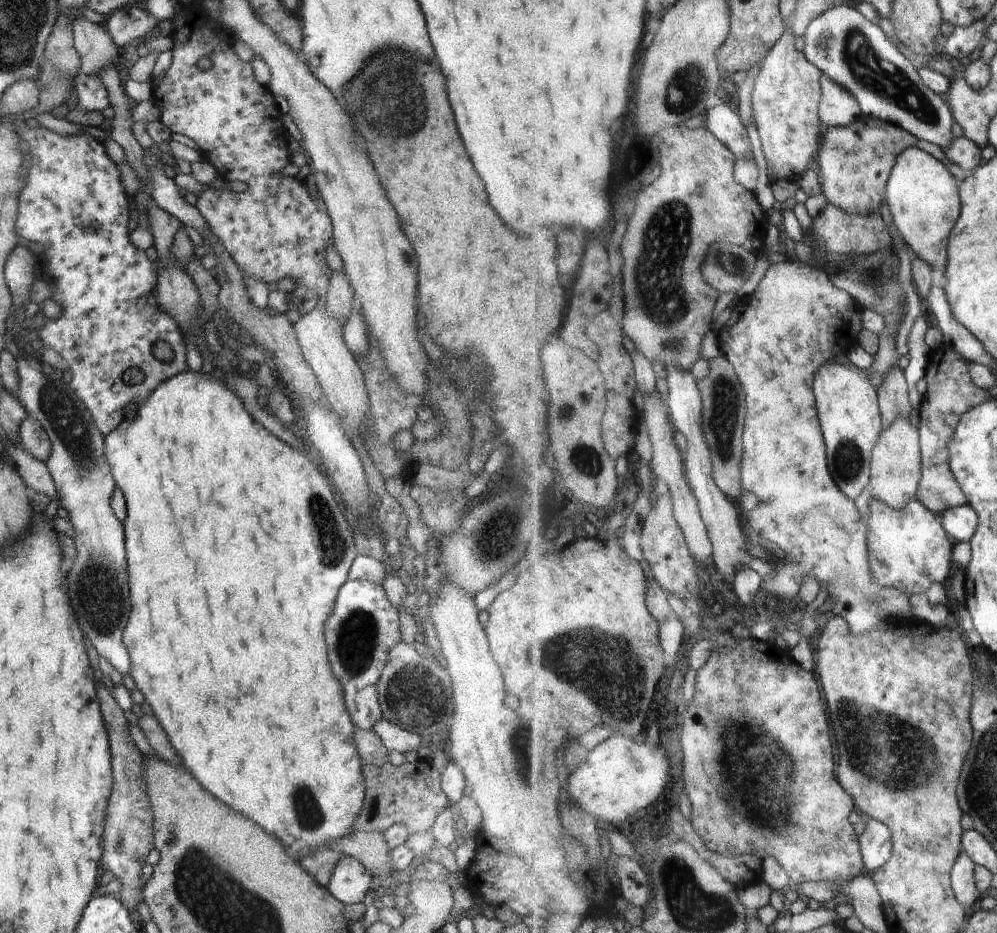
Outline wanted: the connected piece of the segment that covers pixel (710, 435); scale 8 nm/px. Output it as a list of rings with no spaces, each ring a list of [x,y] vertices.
[[[718,356],[710,360],[711,369],[709,375],[697,380],[699,390],[704,400],[704,432],[710,450],[712,450],[712,462],[714,462],[714,478],[718,486],[733,501],[742,498],[744,488],[744,470],[742,458],[744,458],[744,426],[746,426],[746,390],[742,386],[739,373],[734,364],[726,356]]]

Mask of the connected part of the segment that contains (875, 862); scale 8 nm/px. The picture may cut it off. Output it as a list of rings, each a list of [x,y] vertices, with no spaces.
[[[872,820],[861,836],[863,856],[867,865],[867,872],[873,874],[880,870],[890,858],[894,856],[894,844],[892,844],[892,832],[884,822]]]

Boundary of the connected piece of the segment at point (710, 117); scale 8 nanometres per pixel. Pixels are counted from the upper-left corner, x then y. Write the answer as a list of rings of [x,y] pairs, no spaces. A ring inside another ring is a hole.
[[[722,96],[724,102],[714,104],[706,114],[707,128],[710,129],[728,148],[735,152],[737,160],[754,158],[752,140],[748,136],[748,128],[732,108],[726,104],[726,96]]]

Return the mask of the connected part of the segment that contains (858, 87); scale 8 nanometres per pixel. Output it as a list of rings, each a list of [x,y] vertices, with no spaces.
[[[841,5],[822,14],[810,24],[804,38],[804,52],[807,58],[819,66],[824,74],[828,74],[832,80],[836,80],[848,92],[852,92],[858,98],[864,115],[881,118],[897,126],[902,126],[916,138],[938,144],[943,150],[950,148],[950,144],[955,140],[952,128],[956,124],[951,106],[948,106],[944,98],[938,92],[931,90],[930,86],[924,82],[924,78],[921,78],[918,72],[919,66],[910,62],[895,42],[886,35],[886,32],[878,24],[864,18],[864,14],[860,14],[855,5]]]

